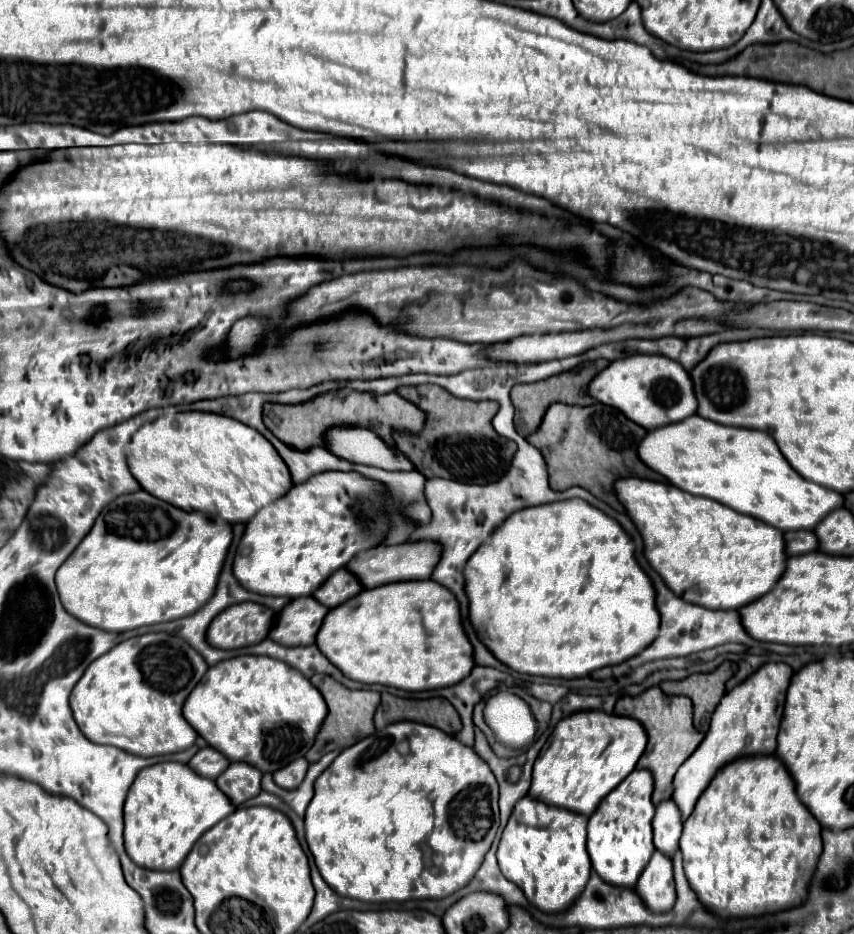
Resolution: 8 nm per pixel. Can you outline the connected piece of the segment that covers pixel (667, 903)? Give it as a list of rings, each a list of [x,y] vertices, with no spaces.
[[[653,854],[645,874],[641,874],[635,892],[643,898],[651,912],[667,912],[675,904],[675,884],[673,884],[673,864],[663,854]]]

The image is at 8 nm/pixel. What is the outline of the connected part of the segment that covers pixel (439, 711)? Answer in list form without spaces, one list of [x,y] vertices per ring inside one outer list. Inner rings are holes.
[[[383,694],[381,704],[377,708],[377,730],[397,720],[413,720],[413,722],[431,724],[449,736],[455,736],[461,730],[459,714],[445,698],[405,700],[391,694]]]

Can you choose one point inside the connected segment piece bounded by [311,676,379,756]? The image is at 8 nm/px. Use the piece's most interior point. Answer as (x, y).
(350, 718)

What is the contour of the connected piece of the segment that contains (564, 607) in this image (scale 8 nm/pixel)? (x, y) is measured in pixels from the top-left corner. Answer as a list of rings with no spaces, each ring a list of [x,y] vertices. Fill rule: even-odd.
[[[581,498],[573,500],[561,500],[561,502],[551,502],[545,506],[531,506],[521,512],[515,512],[503,522],[497,532],[489,536],[489,542],[469,558],[465,564],[465,586],[469,594],[469,616],[473,622],[473,628],[479,636],[479,640],[485,642],[485,646],[495,654],[495,658],[513,670],[521,674],[531,674],[531,676],[547,676],[547,678],[581,678],[589,676],[591,672],[605,668],[605,666],[617,666],[621,662],[627,662],[629,658],[637,656],[643,652],[651,642],[657,638],[661,616],[657,612],[655,604],[655,588],[651,584],[651,578],[643,572],[643,568],[637,564],[635,556],[635,542],[633,538],[623,530],[623,526],[601,512],[599,508],[591,506],[589,502]]]

